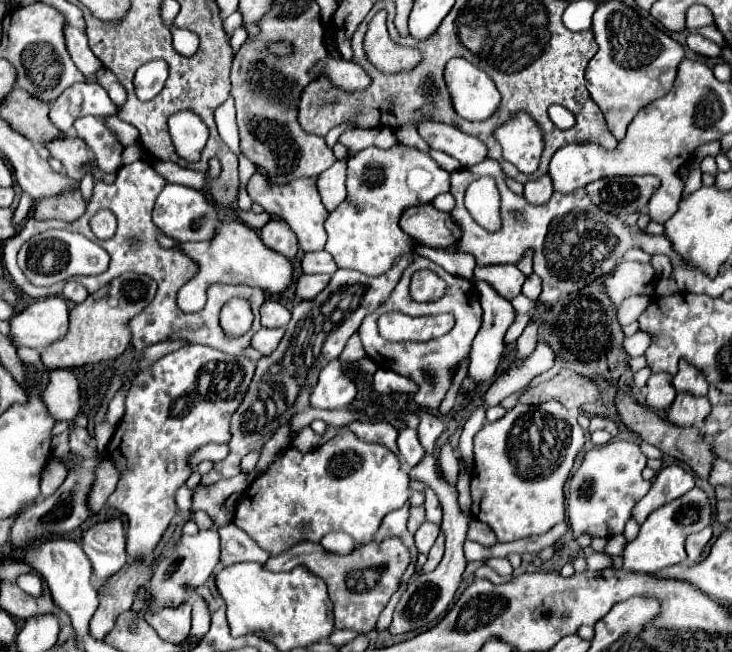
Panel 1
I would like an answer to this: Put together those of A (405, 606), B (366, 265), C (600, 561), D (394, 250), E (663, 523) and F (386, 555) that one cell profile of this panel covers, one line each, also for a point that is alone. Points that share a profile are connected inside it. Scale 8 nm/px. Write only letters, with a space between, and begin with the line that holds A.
A
B D
C
E
F

